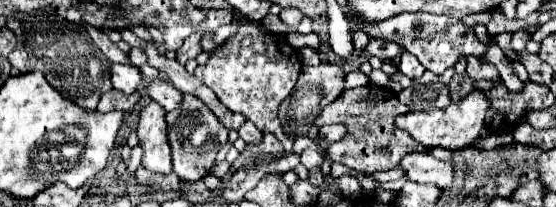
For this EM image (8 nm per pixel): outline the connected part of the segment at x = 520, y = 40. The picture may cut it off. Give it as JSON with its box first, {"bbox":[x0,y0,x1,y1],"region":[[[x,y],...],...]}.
{"bbox":[512,29,530,51],"region":[[[524,29],[516,31],[516,33],[512,35],[512,49],[522,51],[522,49],[526,49],[526,43],[528,43],[528,41],[530,41],[530,33],[528,33],[528,31],[524,31]]]}

